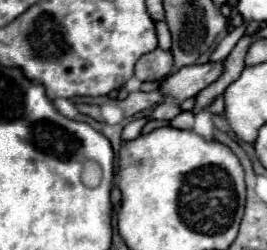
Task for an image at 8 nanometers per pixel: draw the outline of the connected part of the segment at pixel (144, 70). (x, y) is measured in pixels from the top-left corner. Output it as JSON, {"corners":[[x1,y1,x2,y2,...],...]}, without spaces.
{"corners":[[154,49,146,55,142,55,136,63,136,77,140,81,162,81,174,71,174,59,170,51]]}

